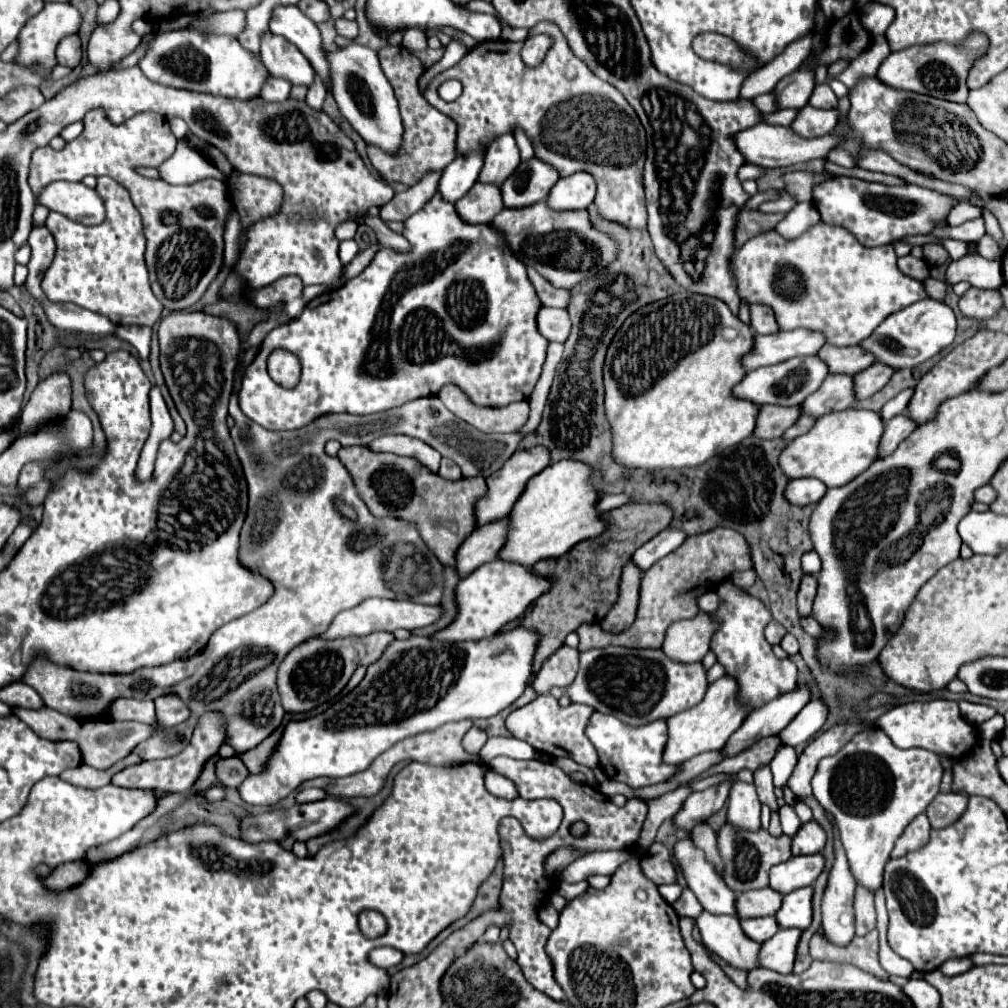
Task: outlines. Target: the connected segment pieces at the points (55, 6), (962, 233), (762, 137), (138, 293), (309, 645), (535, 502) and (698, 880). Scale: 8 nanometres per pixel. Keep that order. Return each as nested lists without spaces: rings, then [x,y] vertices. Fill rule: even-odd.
[[[45,3],[43,11],[21,29],[21,49],[17,59],[21,59],[21,63],[41,63],[45,77],[49,77],[51,69],[57,65],[55,47],[59,39],[75,33],[79,23],[81,15],[69,3]]]
[[[983,217],[967,221],[959,227],[949,229],[935,228],[932,235],[939,239],[957,239],[957,241],[979,241],[985,235],[985,221]]]
[[[757,123],[757,125],[749,127],[749,129],[737,131],[733,135],[733,143],[741,151],[741,155],[745,157],[745,161],[749,161],[749,163],[755,163],[759,167],[789,167],[789,165],[803,163],[803,161],[811,161],[811,159],[817,159],[817,157],[827,157],[827,153],[833,147],[837,147],[837,143],[841,139],[845,139],[845,133],[847,133],[847,125],[839,125],[837,131],[825,135],[825,137],[801,139],[799,135],[795,135],[791,131],[791,127]]]
[[[97,177],[99,197],[105,203],[107,217],[103,223],[87,227],[51,211],[45,227],[55,239],[55,257],[43,277],[43,291],[53,303],[75,303],[83,309],[101,313],[117,325],[147,325],[153,327],[163,305],[151,291],[145,267],[145,237],[141,215],[133,205],[129,191],[111,177]]]
[[[379,631],[365,637],[345,637],[345,639],[321,639],[311,637],[299,643],[289,655],[283,659],[277,675],[279,695],[285,711],[303,713],[309,711],[331,697],[335,697],[351,679],[357,665],[369,665],[373,659],[379,659],[385,647],[393,641],[391,633]]]
[[[563,459],[561,463],[547,465],[541,473],[531,477],[509,513],[507,541],[499,549],[499,559],[531,567],[537,561],[565,555],[565,551],[583,539],[597,537],[601,529],[605,529],[605,523],[601,523],[599,513],[593,507],[597,493],[585,483],[585,475],[589,475],[589,471],[585,471],[583,463]]]
[[[691,835],[675,843],[673,855],[687,881],[687,887],[695,893],[705,911],[735,915],[735,893],[725,885],[715,865],[707,861],[705,851],[693,843]]]

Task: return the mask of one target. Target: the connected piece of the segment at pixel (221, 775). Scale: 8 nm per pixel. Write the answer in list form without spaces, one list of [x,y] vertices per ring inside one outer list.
[[[229,757],[229,759],[219,759],[215,763],[215,775],[223,785],[237,789],[243,783],[243,779],[249,775],[249,771],[241,763],[241,759]]]

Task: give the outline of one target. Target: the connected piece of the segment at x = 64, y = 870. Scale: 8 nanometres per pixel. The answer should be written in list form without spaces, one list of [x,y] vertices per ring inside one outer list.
[[[65,863],[57,867],[55,871],[47,876],[45,879],[45,885],[47,885],[49,889],[65,889],[83,881],[87,876],[88,871],[89,867],[86,863]]]

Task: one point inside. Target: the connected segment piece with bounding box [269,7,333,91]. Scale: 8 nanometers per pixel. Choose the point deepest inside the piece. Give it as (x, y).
(289, 22)

